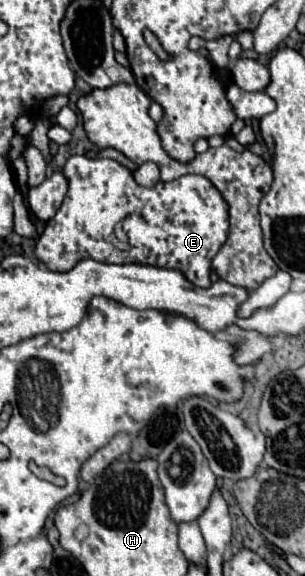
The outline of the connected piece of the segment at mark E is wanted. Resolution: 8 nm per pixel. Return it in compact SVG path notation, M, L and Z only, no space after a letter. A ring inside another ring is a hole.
M71 156L63 166L63 174L69 182L67 196L57 210L57 214L45 224L45 230L37 242L37 258L53 272L69 272L79 260L91 258L105 264L149 264L159 268L179 270L191 284L199 288L211 286L209 272L211 260L217 250L225 244L229 232L229 208L221 198L219 190L205 178L197 174L187 174L171 182L157 182L153 188L143 188L133 180L131 170L123 168L119 162L109 158L87 158ZM121 222L127 234L127 244L117 240L115 226Z

